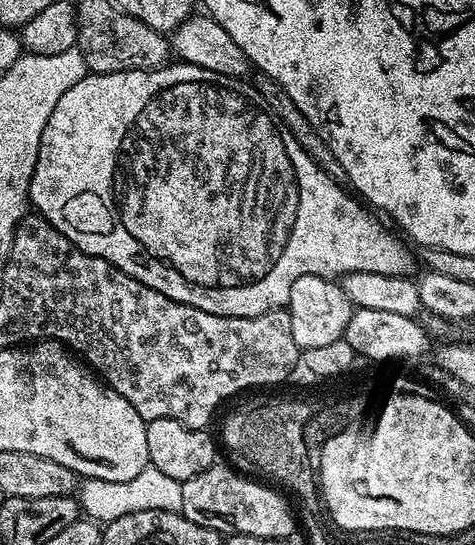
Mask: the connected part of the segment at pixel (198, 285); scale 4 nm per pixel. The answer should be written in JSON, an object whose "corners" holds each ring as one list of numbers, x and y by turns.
{"corners":[[179,60,156,70,85,74,78,84,74,84,74,88,62,95,62,100,58,100,56,110,50,112,46,120,46,128,42,128,34,176,28,189,31,209,58,228,58,232,62,232,62,236,66,236,66,240,73,242,82,252,114,264,126,272,126,276,146,284,146,288,154,288,154,292,162,292,162,296,170,300,202,308,202,312,223,318,253,318,287,307,290,288,294,288,294,280,298,280,298,276,322,276,336,280,354,272,378,272,382,276,399,278,411,275,416,262,408,251,409,243,403,237,395,238,359,197,353,196,337,179,330,177,306,153,302,144,290,136,288,129,280,125,277,115,256,93,255,85,248,83,247,86,246,83,239,78,227,78,218,72]]}

